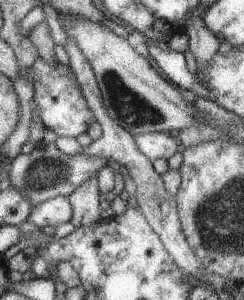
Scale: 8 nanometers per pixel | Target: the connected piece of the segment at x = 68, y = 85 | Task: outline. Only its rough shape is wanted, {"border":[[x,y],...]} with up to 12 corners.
{"border":[[38,55],[34,102],[59,137],[95,122],[75,77]]}

